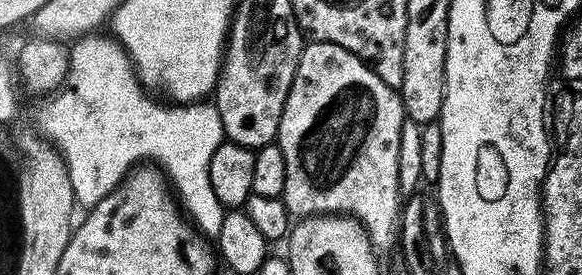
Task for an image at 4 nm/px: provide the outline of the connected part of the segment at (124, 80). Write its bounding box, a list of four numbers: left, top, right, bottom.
[37,32,227,236]

